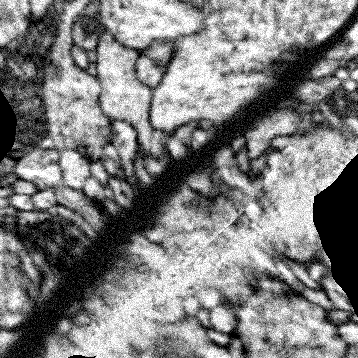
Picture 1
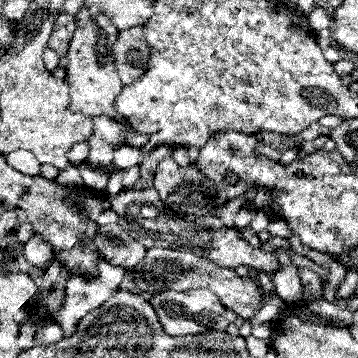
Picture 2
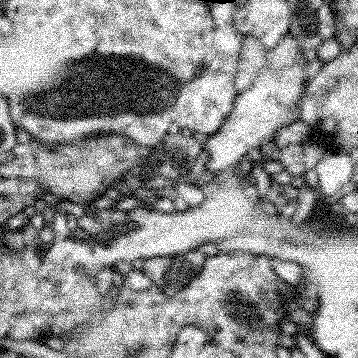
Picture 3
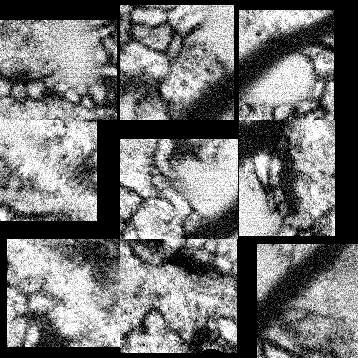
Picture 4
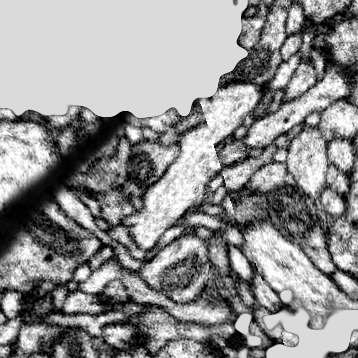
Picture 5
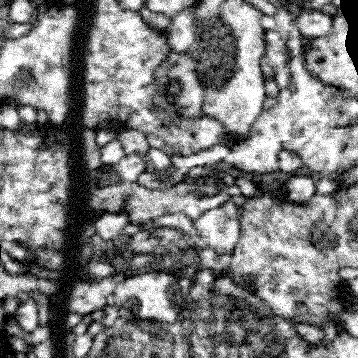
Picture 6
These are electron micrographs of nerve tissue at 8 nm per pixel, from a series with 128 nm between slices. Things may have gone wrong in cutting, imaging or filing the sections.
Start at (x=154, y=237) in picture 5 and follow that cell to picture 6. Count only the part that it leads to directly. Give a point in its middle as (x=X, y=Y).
(x=227, y=52)

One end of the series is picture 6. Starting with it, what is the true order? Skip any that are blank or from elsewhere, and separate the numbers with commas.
6, 2, 1, 3, 4, 5

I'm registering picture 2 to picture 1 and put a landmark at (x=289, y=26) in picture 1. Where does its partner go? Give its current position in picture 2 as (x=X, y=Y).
(x=227, y=46)

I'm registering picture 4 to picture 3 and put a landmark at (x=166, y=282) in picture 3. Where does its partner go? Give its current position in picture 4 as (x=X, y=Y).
(x=171, y=258)

